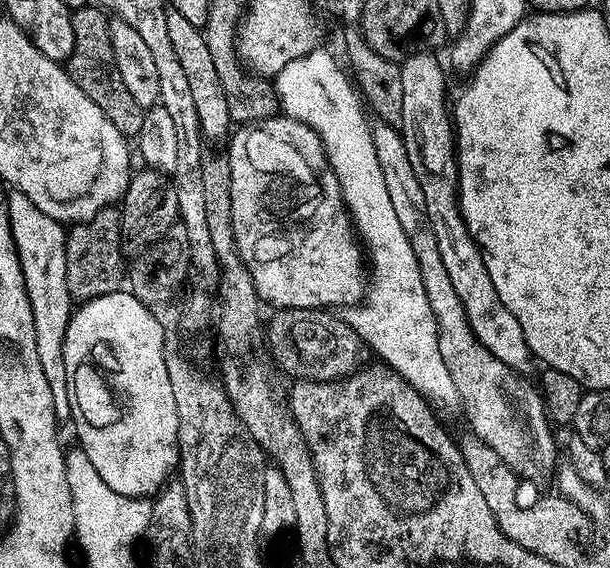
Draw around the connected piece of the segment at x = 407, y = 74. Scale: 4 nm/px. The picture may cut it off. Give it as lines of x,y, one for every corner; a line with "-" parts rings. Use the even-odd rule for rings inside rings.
416,51
399,63
403,77
399,130
405,139
407,158
415,169
415,177
419,177
419,186
423,188
427,217
435,233
435,245
439,247
443,269
447,269
447,277
451,279
459,301
463,301
463,313
467,313
467,321
477,340
495,353
503,365
518,373
528,372
528,367
535,363
535,356
527,345
527,337
523,337
523,329
519,329
519,321
515,321
511,309
499,301
499,293
495,293
495,285
491,285
487,265
483,265
481,250
469,235
457,205
457,152
447,95
445,99
445,71
431,52

